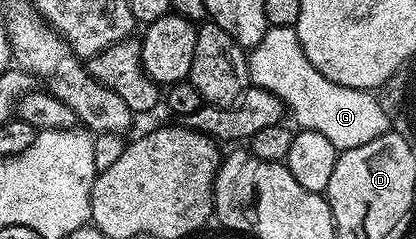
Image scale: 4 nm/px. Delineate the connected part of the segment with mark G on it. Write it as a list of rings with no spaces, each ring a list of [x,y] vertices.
[[[268,27],[265,37],[256,47],[250,48],[247,56],[247,77],[254,86],[273,93],[283,103],[286,114],[295,118],[294,126],[304,131],[321,133],[326,140],[331,141],[338,152],[357,149],[357,145],[365,145],[373,141],[373,137],[386,135],[389,130],[389,120],[385,109],[381,109],[378,98],[370,91],[349,89],[345,85],[337,85],[325,77],[309,61],[301,41],[297,41],[294,27]]]

